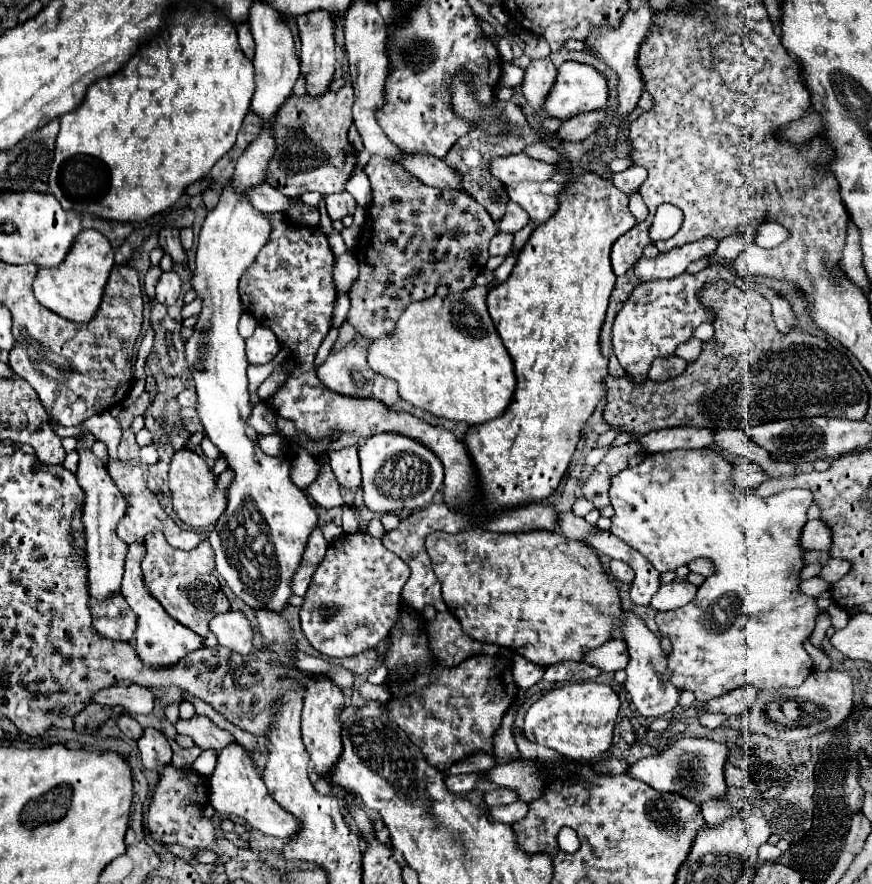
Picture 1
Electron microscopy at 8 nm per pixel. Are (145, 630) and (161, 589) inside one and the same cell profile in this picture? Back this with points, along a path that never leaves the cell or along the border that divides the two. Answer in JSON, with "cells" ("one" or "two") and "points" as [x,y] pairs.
{"cells":"two","points":[[142,570],[147,592],[150,592],[151,596],[154,596],[155,600],[158,600],[159,604],[166,609],[166,613],[178,621],[178,623]]}

